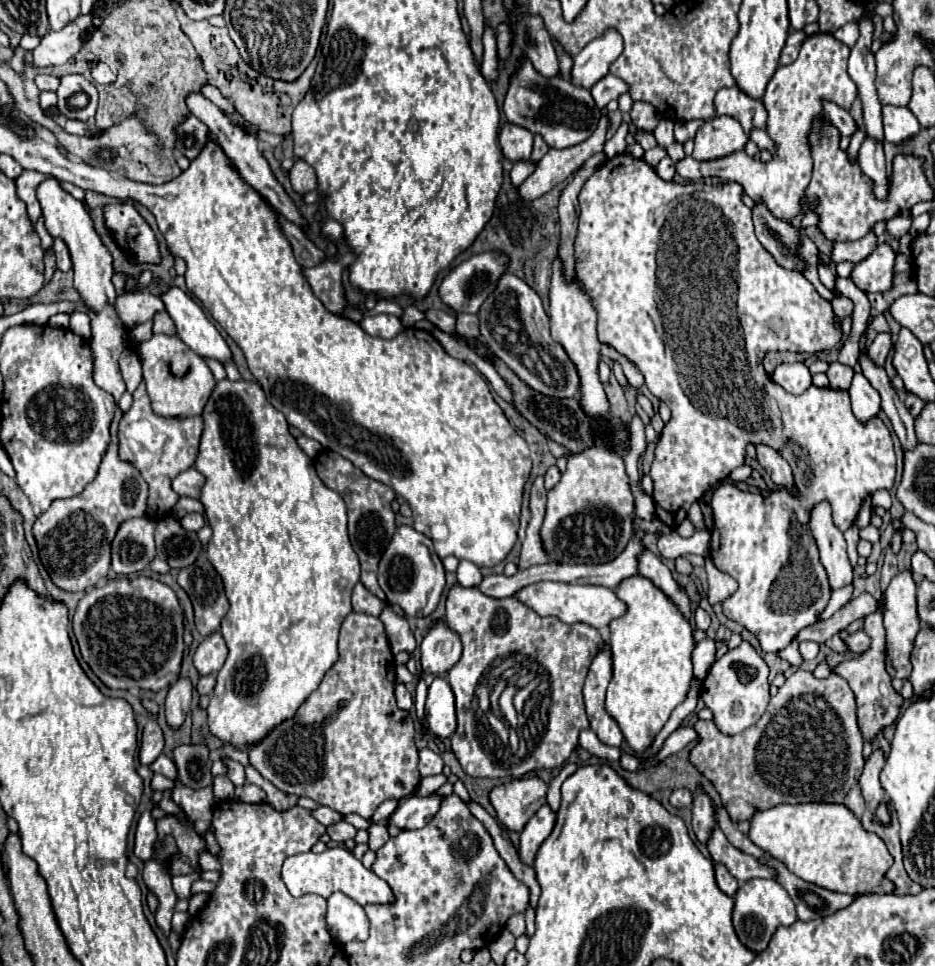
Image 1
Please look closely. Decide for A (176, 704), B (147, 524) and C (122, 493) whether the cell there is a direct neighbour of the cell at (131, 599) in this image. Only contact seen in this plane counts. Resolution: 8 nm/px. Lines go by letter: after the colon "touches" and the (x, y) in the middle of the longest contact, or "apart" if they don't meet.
A: touches (172, 684)
B: touches (128, 576)
C: touches (96, 584)

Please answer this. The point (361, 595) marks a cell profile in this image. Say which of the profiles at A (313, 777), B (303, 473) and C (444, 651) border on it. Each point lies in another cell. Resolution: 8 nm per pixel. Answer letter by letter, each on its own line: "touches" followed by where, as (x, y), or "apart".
A: touches (365, 613)
B: touches (350, 596)
C: apart

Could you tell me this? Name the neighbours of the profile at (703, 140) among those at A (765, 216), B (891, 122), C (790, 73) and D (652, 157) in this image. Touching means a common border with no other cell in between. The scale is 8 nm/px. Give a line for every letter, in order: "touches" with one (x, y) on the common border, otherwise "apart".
A: apart
B: apart
C: touches (716, 158)
D: apart

